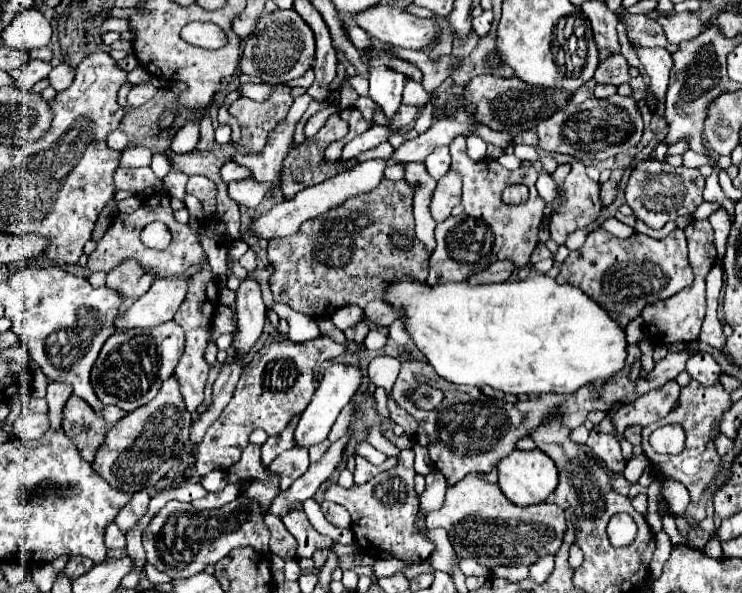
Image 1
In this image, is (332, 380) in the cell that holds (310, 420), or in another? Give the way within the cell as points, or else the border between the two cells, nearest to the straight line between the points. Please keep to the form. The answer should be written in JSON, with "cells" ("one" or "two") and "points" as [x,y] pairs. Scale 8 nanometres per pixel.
{"cells":"one","points":[[325,402]]}

